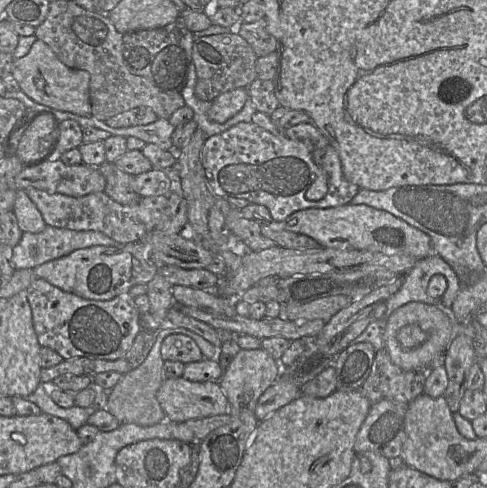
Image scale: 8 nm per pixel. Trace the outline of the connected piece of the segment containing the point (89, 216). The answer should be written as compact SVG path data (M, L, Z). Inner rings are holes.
M32 187L25 191L36 205L47 226L74 231L101 232L119 244L136 242L153 232L162 221L168 203L167 196L164 195L142 197L136 204L122 205L111 199L105 192L71 197Z

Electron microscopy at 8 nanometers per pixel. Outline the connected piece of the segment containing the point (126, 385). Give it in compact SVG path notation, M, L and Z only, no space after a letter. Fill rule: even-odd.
M163 325L156 333L156 340L145 361L136 369L124 374L119 382L108 392L106 410L115 416L121 424L132 423L140 426L152 426L166 420L166 415L162 410L158 400L157 391L165 379L163 373L164 360L161 356L161 344L169 335L185 335L191 338L200 348L205 359L218 361L220 349L205 340L203 337L184 328L171 328Z

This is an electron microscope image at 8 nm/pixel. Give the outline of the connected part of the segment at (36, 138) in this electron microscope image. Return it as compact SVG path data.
M44 112L27 128L18 142L17 160L31 167L41 164L52 141L56 118Z

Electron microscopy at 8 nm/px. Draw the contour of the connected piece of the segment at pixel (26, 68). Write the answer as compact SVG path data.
M37 39L27 55L13 61L11 73L20 89L35 102L78 116L92 116L90 74L63 64L45 42Z

